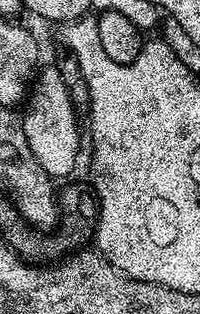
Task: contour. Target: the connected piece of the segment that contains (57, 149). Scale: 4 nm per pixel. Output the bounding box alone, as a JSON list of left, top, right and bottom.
[21,66,81,179]

